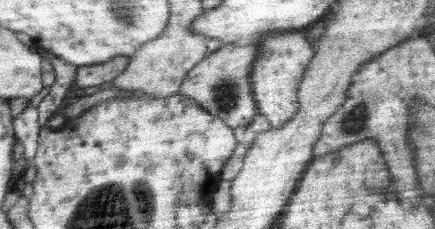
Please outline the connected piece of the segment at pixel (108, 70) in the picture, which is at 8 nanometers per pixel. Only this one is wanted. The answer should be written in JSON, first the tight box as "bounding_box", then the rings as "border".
{"bounding_box":[76,57,130,87],"border":[[[114,57],[112,61],[100,65],[86,65],[79,67],[76,74],[76,82],[79,87],[99,86],[105,82],[113,81],[114,78],[121,76],[130,63],[130,58]]]}

